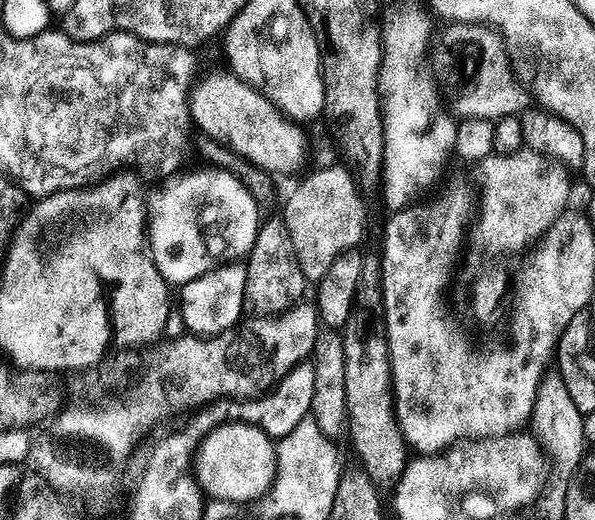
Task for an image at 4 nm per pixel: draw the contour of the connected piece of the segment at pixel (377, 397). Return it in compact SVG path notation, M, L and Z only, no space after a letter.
M358 288L355 314L349 320L343 332L345 342L345 369L347 370L347 436L353 439L353 448L359 459L365 463L364 475L372 480L378 489L396 489L411 460L411 449L401 433L401 424L397 420L395 397L393 394L393 363L389 357L389 337L382 334L383 328L373 317L375 308L365 302L365 292Z

